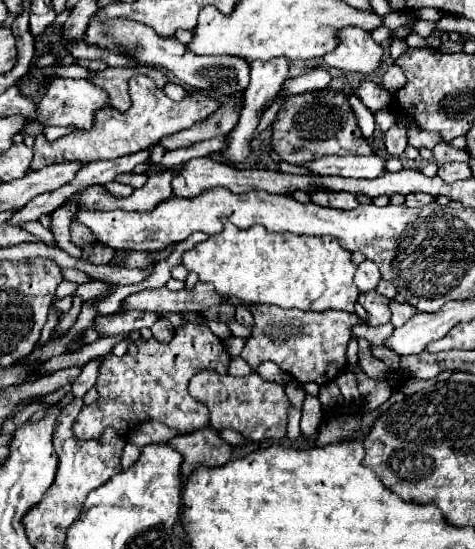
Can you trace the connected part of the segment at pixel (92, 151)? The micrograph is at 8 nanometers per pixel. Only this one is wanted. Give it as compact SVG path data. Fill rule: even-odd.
M133 76L131 78L131 108L127 112L119 112L113 106L105 106L97 110L93 126L89 130L75 130L69 136L63 136L55 142L49 142L43 134L35 138L33 146L33 164L31 170L45 168L49 164L61 162L91 162L91 160L111 160L123 154L133 154L139 150L147 150L157 144L165 136L173 136L185 128L191 128L197 122L207 120L213 112L219 110L221 102L203 92L189 92L181 102L171 100L163 90L155 86L149 76Z

